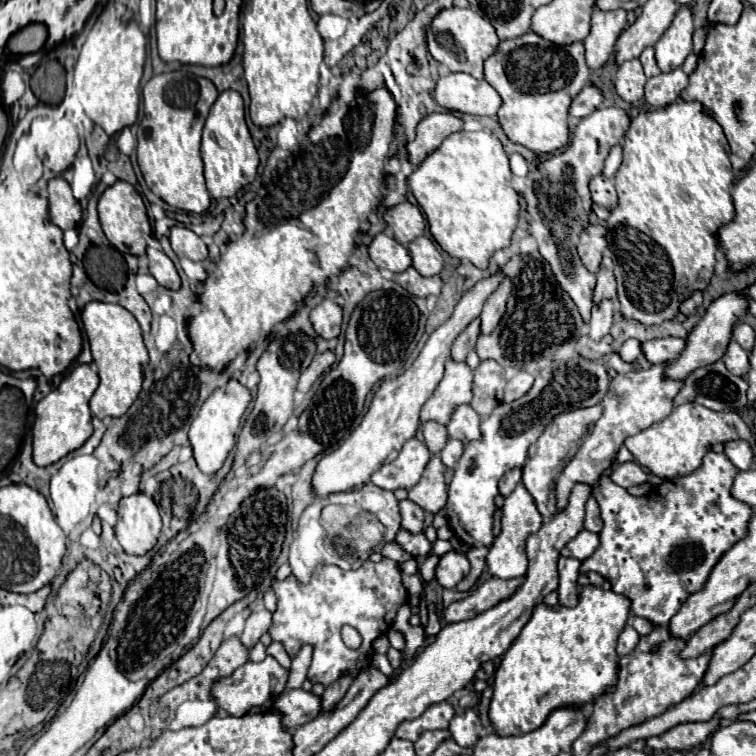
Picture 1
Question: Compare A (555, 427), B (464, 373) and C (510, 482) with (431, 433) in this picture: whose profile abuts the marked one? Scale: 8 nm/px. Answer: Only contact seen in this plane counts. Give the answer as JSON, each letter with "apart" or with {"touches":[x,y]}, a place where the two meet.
{"A":"apart","B":{"touches":[433,421]},"C":"apart"}

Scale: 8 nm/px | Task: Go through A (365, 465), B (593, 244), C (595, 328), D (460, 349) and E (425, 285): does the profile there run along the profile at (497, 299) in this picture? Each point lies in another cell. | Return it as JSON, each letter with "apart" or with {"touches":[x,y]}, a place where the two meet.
{"A":{"touches":[489,295]},"B":"apart","C":"apart","D":{"touches":[480,324]},"E":"apart"}

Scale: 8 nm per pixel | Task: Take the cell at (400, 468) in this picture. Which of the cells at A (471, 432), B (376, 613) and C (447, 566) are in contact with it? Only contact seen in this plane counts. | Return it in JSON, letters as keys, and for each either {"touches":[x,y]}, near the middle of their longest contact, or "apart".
{"A":"apart","B":"apart","C":"apart"}

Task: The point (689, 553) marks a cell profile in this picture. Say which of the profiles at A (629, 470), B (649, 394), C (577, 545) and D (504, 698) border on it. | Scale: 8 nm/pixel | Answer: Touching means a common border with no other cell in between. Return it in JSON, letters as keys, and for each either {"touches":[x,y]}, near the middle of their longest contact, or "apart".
{"A":{"touches":[615,482]},"B":{"touches":[599,478]},"C":{"touches":[595,549]},"D":{"touches":[622,595]}}

